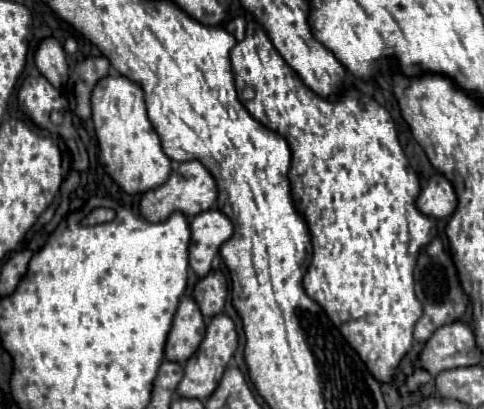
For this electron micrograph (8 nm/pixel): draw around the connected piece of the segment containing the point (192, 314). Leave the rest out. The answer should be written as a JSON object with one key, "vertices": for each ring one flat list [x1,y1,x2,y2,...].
{"vertices":[[183,297,179,301,167,337,165,357,175,363,185,363,197,351,203,335,205,335,205,323,201,311,197,309,197,303,191,297]]}

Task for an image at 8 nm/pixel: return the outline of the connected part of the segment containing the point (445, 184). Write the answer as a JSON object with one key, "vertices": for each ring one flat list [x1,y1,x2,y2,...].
{"vertices":[[433,175,417,199,417,209,427,217,443,219,455,211,457,197,451,183,443,175]]}

